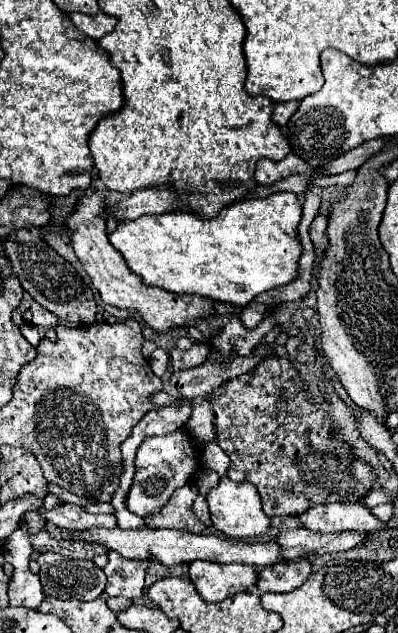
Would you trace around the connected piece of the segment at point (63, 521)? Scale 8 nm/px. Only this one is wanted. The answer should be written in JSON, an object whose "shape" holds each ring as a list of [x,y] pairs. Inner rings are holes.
{"shape":[[[62,503],[50,511],[40,511],[40,515],[58,527],[66,529],[94,529],[94,527],[116,527],[116,517],[114,515],[90,515],[82,511],[82,507],[72,505],[72,503]]]}

